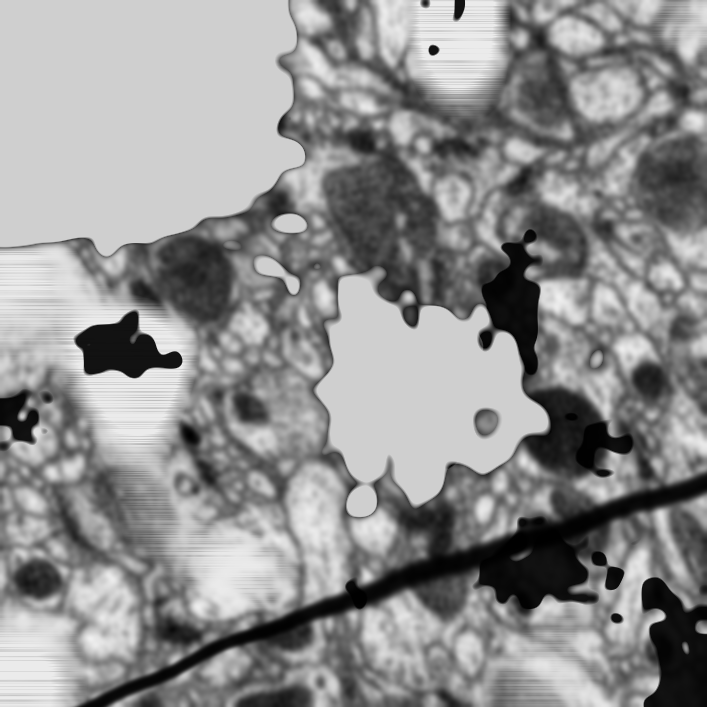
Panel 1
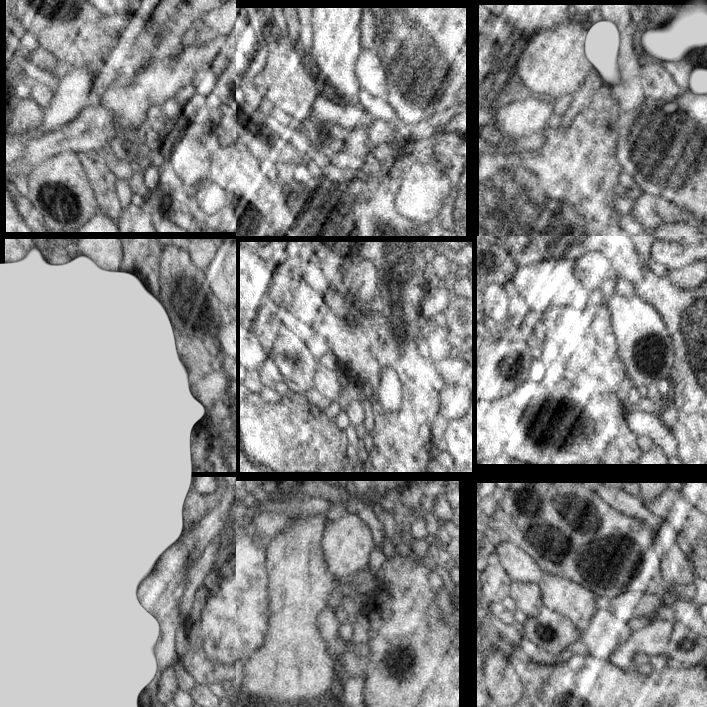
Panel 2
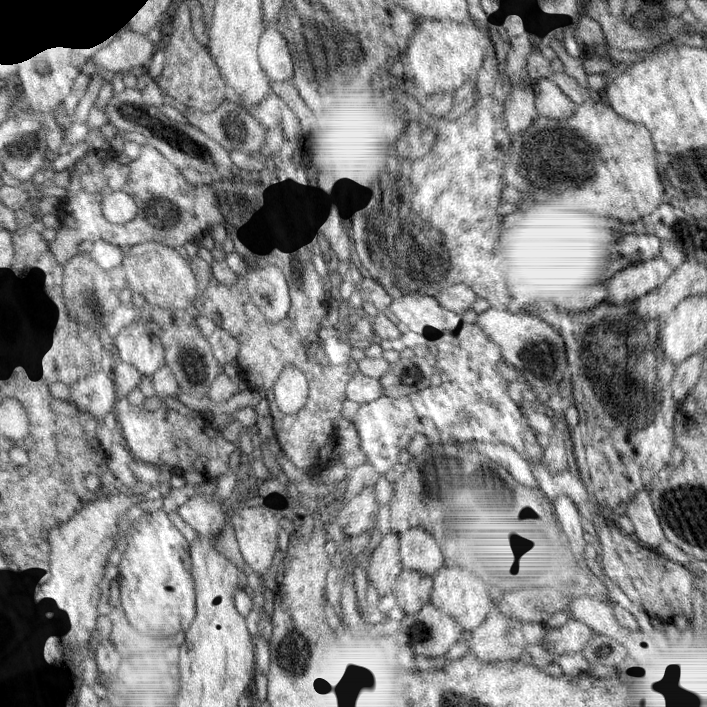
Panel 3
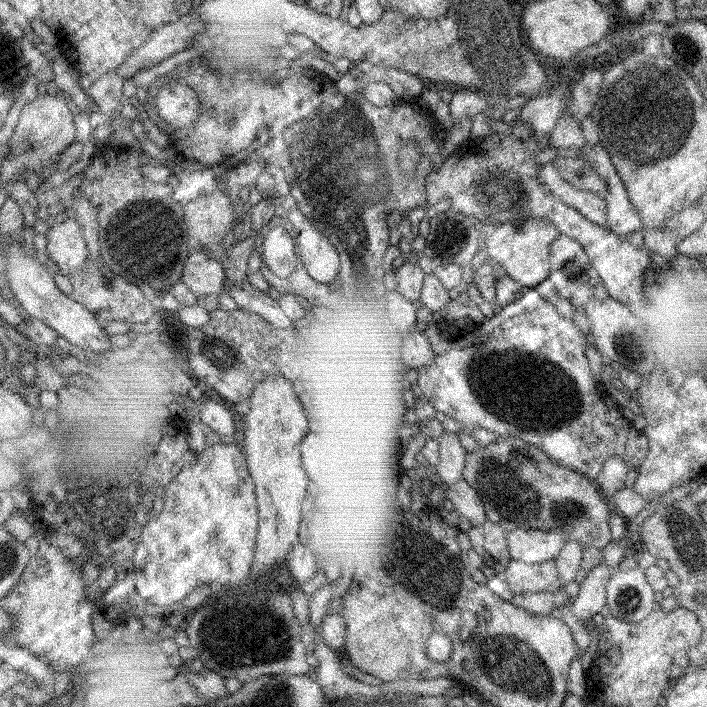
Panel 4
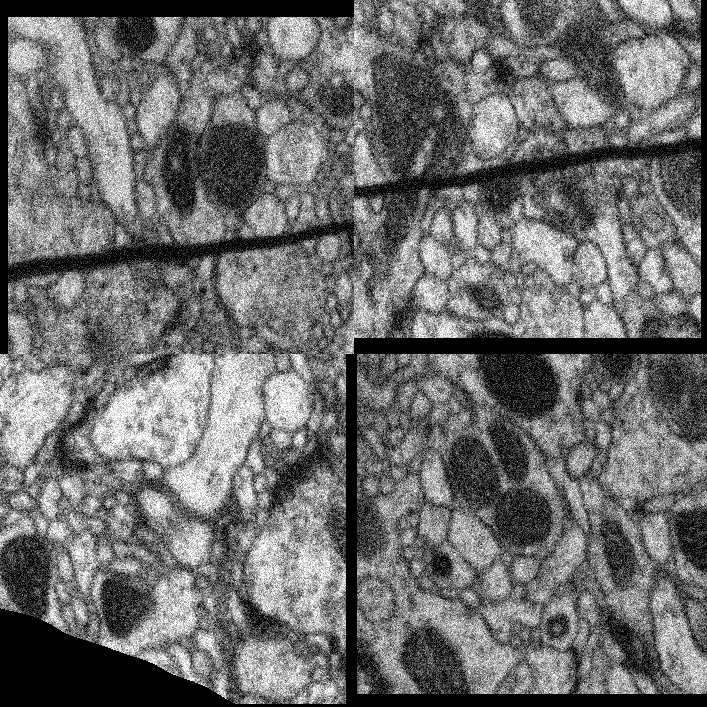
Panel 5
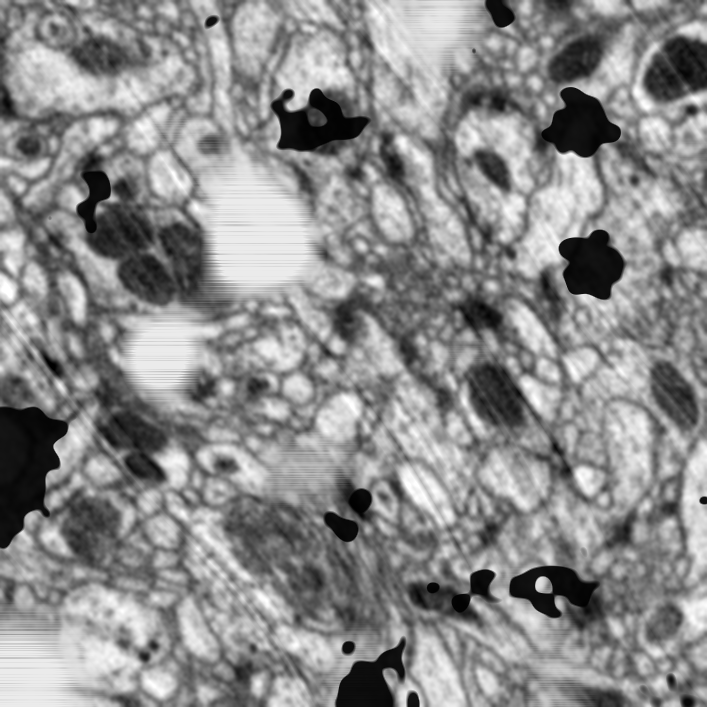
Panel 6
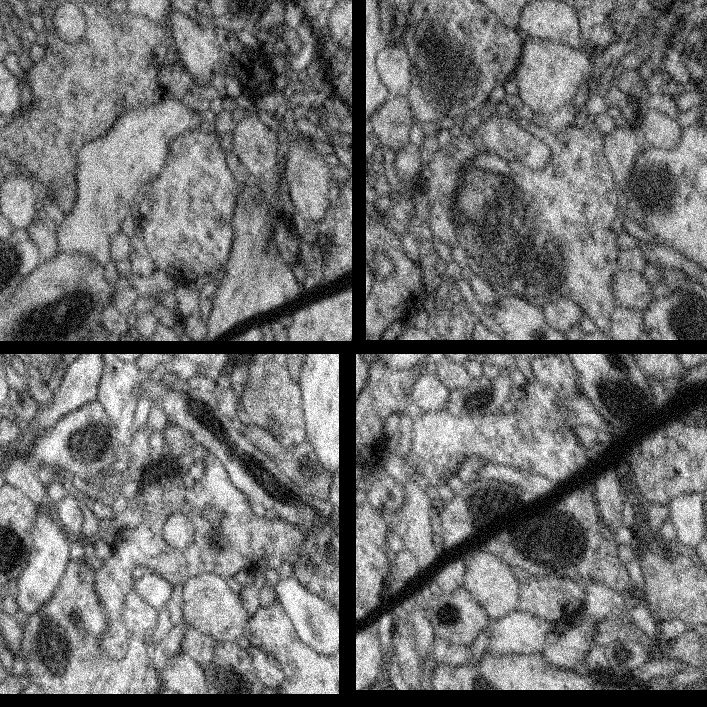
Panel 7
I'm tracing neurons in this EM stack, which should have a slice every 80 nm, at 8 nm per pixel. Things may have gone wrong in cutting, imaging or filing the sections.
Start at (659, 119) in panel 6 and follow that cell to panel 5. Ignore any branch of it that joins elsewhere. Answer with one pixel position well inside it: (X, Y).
(19, 330)

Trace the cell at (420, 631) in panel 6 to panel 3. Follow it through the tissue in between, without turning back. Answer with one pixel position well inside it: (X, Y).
(236, 35)

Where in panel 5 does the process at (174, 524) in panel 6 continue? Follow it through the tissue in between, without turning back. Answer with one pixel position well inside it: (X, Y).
(689, 280)

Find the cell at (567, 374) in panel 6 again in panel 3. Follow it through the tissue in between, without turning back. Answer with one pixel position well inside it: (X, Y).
(97, 393)

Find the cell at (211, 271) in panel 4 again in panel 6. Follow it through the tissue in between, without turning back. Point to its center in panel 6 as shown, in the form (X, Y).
(544, 399)

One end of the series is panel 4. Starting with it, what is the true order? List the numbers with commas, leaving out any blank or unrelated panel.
4, 1, 5, 2, 3, 7, 6

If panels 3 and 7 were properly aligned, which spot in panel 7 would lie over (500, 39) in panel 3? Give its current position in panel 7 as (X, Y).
(609, 63)

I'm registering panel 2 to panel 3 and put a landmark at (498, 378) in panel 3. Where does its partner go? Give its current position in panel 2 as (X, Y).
(600, 374)

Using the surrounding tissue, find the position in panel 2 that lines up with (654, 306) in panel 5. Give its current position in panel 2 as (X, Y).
(681, 279)

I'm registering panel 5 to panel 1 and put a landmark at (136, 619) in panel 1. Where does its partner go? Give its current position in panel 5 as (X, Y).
(40, 437)

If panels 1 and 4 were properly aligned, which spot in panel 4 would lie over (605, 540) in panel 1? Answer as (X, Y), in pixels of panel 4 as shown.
(589, 525)

